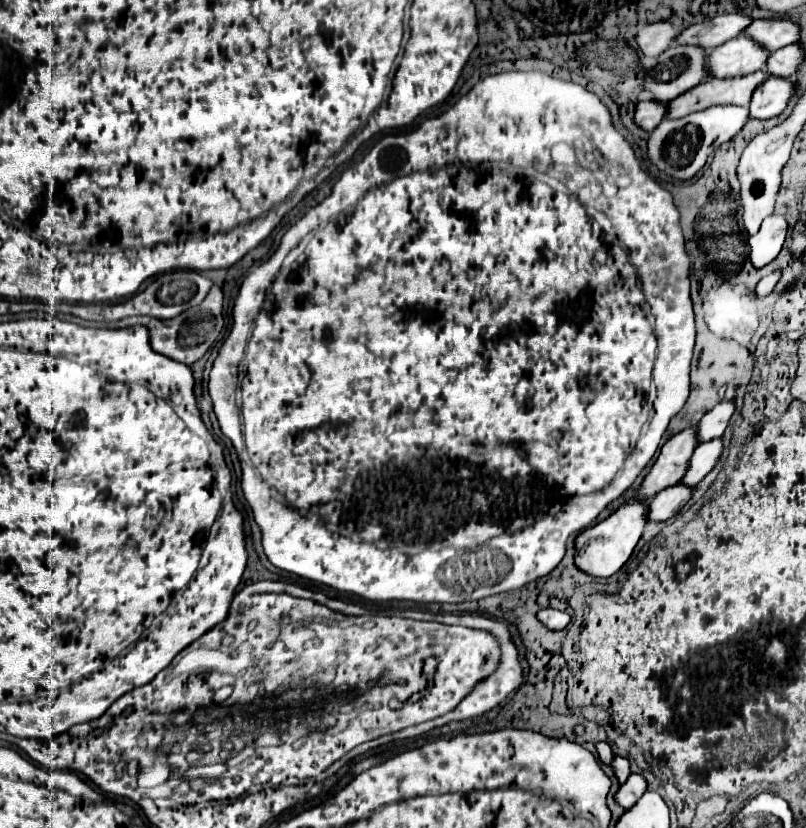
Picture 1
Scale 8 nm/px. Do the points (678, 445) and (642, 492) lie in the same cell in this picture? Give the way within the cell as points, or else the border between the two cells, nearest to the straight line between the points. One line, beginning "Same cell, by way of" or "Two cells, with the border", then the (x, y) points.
Same cell, by way of (658, 470)

